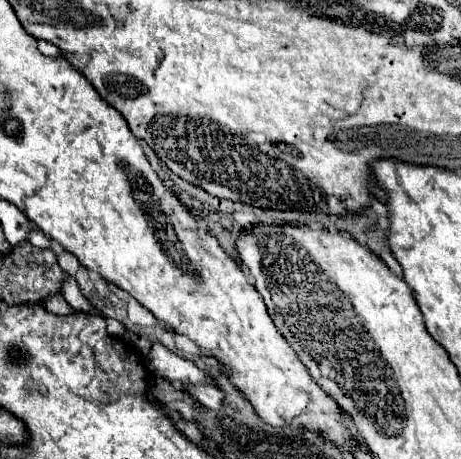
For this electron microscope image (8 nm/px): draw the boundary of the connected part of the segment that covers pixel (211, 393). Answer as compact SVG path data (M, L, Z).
M197 385L197 387L187 387L187 393L191 393L193 397L199 399L199 403L207 405L209 409L213 407L221 407L221 399L225 399L223 391L217 391L217 387L213 385Z

